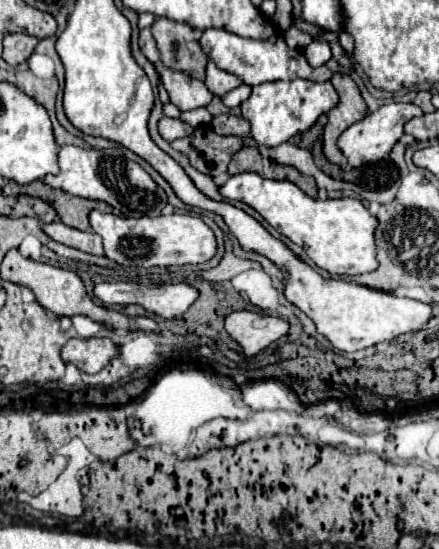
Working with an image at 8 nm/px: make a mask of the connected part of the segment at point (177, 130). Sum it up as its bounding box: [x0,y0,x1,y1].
[159,117,193,143]

